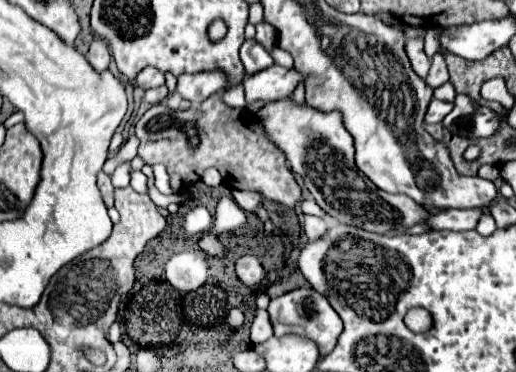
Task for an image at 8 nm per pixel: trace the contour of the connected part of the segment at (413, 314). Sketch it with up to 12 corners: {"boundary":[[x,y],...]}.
{"boundary":[[411,308],[405,324],[413,332],[425,332],[433,320],[425,308]]}

